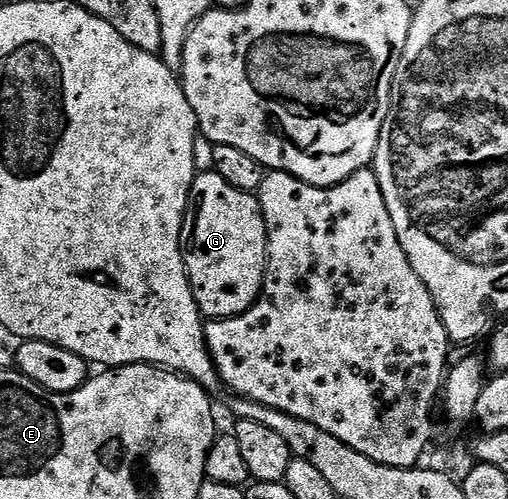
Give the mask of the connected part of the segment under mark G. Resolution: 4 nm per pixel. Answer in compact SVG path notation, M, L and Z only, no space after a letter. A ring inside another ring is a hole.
M214 170L200 172L185 210L181 252L197 308L206 320L233 319L256 303L265 282L268 249L260 198L227 185Z

